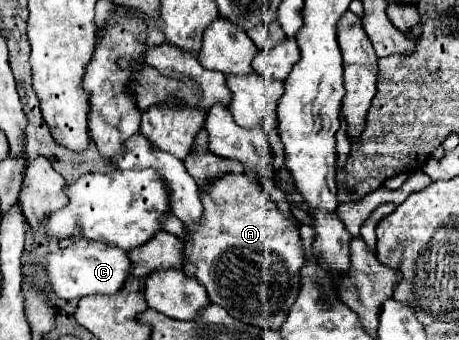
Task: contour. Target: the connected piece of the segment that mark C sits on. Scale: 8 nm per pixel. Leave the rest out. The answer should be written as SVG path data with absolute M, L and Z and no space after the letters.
M76 239L72 245L48 253L44 263L44 271L50 281L52 293L60 299L80 299L92 293L112 295L124 285L128 269L130 269L130 261L124 249L108 247L104 243L96 243L88 239Z

